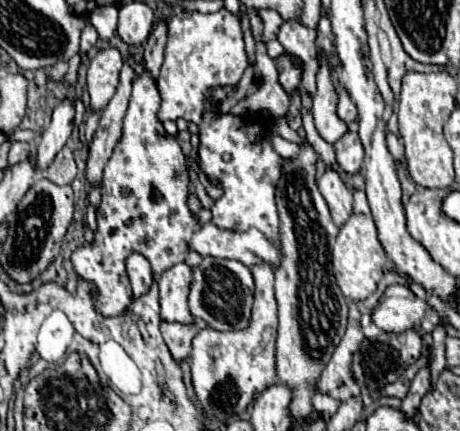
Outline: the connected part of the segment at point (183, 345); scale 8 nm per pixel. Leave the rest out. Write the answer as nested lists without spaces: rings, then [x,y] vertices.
[[[196,320],[190,326],[178,324],[178,322],[162,322],[160,330],[162,330],[164,342],[166,342],[170,354],[174,356],[174,360],[176,362],[182,362],[184,358],[190,356],[190,350],[192,350],[192,344],[190,342],[196,336],[196,332],[206,327],[207,324],[203,320]]]

